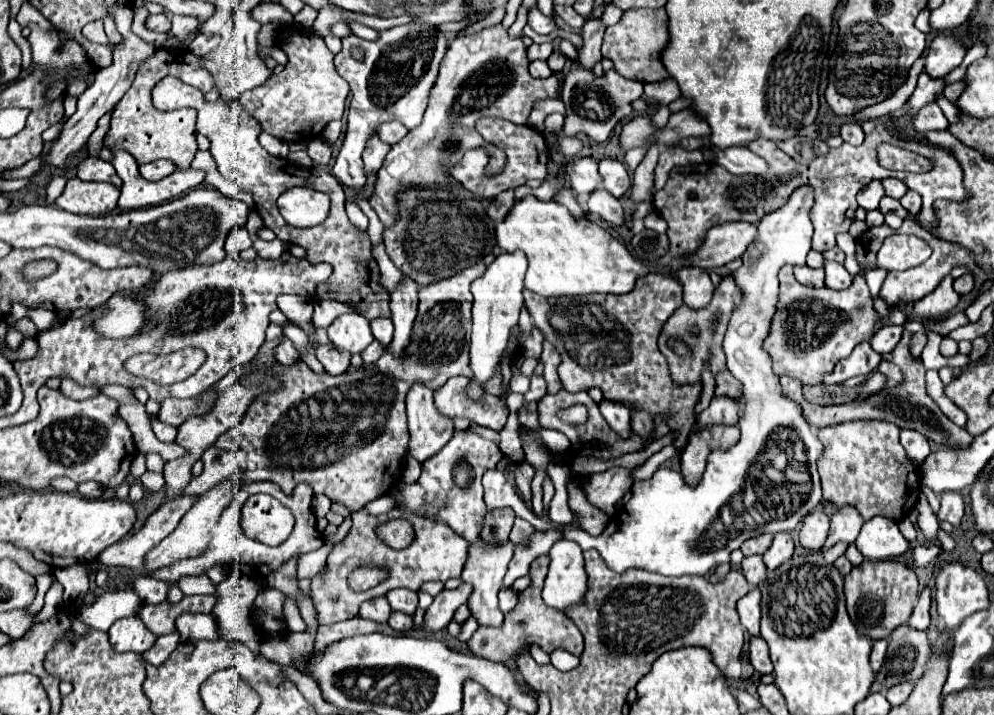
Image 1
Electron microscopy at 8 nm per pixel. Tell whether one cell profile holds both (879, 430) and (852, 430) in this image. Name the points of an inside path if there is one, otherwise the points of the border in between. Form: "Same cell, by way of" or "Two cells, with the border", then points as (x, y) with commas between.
Same cell, by way of (880, 428)

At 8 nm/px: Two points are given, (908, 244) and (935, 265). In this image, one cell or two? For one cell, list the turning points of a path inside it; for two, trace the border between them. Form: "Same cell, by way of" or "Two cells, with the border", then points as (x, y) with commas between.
Two cells, with the border (888, 270), (902, 271), (916, 267), (924, 263), (924, 260), (932, 255), (931, 246), (926, 240), (913, 234), (900, 234), (898, 231)

